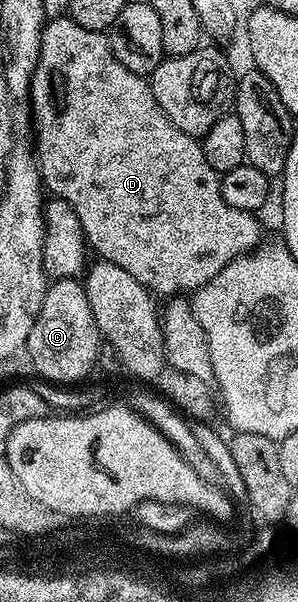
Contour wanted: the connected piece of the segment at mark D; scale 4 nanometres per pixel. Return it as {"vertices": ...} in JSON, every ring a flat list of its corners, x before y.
{"vertices":[[68,17,49,19,45,28,41,30,39,61,31,77,27,103,31,108,31,146,37,156,37,168,41,174,44,190,56,198,65,199,67,205,75,209,75,217,79,217,79,225,85,234,86,244,92,250,94,247,102,260,113,262,131,273,131,276,141,282,154,296,177,297,182,293,196,293,233,259,239,258,240,255,248,255,262,242,258,216,252,211,235,209,227,205,227,201,223,201,221,175,215,169,211,169,211,165,207,165,207,157,200,142,194,136,183,133,183,129,176,127,167,117,167,113,163,113,159,101,155,101,155,93,149,88,146,76,131,73,131,69,127,69,117,60,106,32,83,29,83,25]]}

